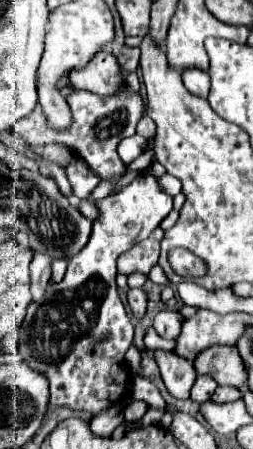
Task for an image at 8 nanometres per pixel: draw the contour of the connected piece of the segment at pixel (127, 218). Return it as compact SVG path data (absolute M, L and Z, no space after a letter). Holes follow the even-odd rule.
M151 171L139 173L127 187L123 187L117 193L111 193L109 197L97 201L97 207L101 211L99 219L93 223L93 233L89 243L79 251L79 255L69 259L67 273L61 283L49 285L43 301L35 301L29 305L25 321L21 325L21 341L19 341L19 353L27 361L27 365L39 373L45 373L51 383L51 401L49 405L63 405L73 409L87 409L93 415L97 415L101 409L123 403L125 393L129 397L129 371L125 361L125 351L133 343L133 325L125 313L125 307L117 293L113 293L113 263L119 259L121 253L137 245L139 241L147 239L159 223L171 213L173 209L173 197L165 193L159 185L159 179L151 175ZM107 335L105 343L99 345L99 353L89 353L95 339L103 339Z

